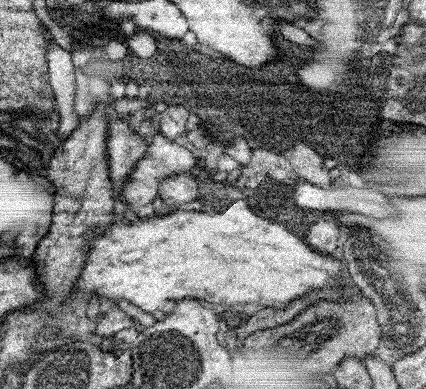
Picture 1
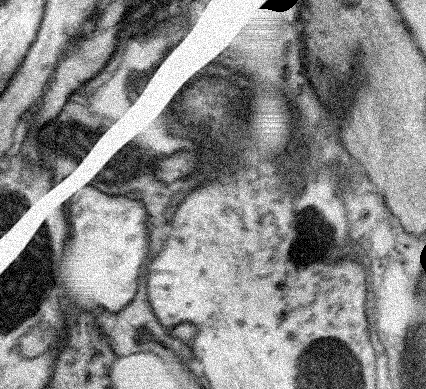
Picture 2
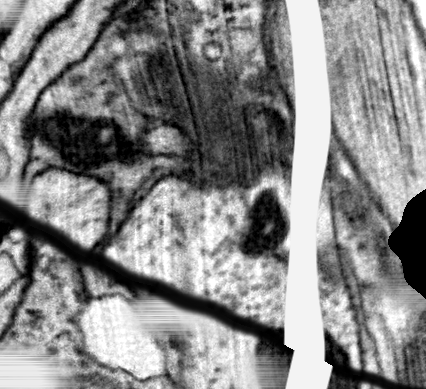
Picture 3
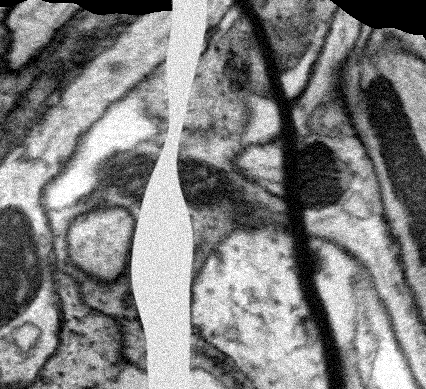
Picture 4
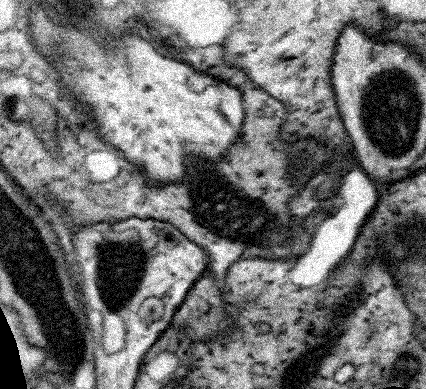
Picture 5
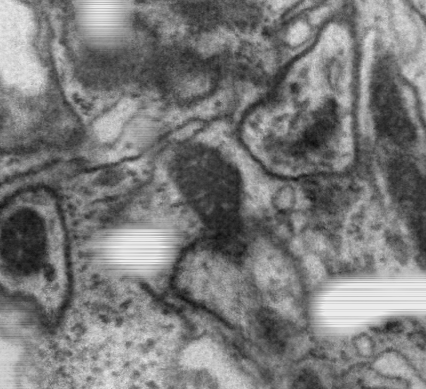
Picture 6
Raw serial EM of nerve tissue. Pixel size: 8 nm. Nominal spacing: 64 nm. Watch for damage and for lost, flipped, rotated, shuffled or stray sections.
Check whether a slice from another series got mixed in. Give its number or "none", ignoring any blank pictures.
1

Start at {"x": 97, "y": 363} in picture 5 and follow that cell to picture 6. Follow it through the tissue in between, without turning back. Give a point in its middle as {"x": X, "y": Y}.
{"x": 309, "y": 129}

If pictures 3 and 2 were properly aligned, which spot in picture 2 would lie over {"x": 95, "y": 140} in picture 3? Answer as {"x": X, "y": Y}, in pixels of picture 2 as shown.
{"x": 126, "y": 162}

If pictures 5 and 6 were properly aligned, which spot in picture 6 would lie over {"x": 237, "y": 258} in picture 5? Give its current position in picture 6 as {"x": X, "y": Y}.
{"x": 201, "y": 128}

